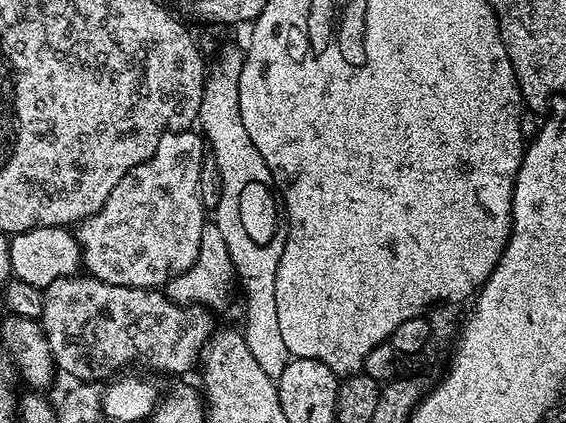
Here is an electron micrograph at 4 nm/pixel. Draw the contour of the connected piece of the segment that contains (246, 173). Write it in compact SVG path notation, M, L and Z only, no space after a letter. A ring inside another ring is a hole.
M233 45L223 46L221 54L211 61L196 124L223 175L223 195L215 210L215 224L223 231L227 251L231 251L240 292L241 289L245 292L245 342L251 355L255 355L255 363L276 379L291 360L287 343L279 335L279 311L275 311L275 271L279 271L279 259L283 255L287 221L279 213L277 217L275 210L265 209L261 202L275 197L271 188L273 176L267 163L263 163L263 155L251 143L247 127L243 127L243 115L239 115L239 71L243 71L244 62L244 52Z

